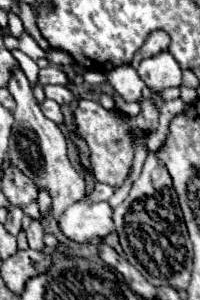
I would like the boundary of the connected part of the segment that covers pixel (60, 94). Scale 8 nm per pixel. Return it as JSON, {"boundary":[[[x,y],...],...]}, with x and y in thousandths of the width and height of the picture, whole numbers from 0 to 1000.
{"boundary":[[[220,287],[230,327],[280,333],[290,347],[350,347],[370,333],[370,313],[330,287]]]}

